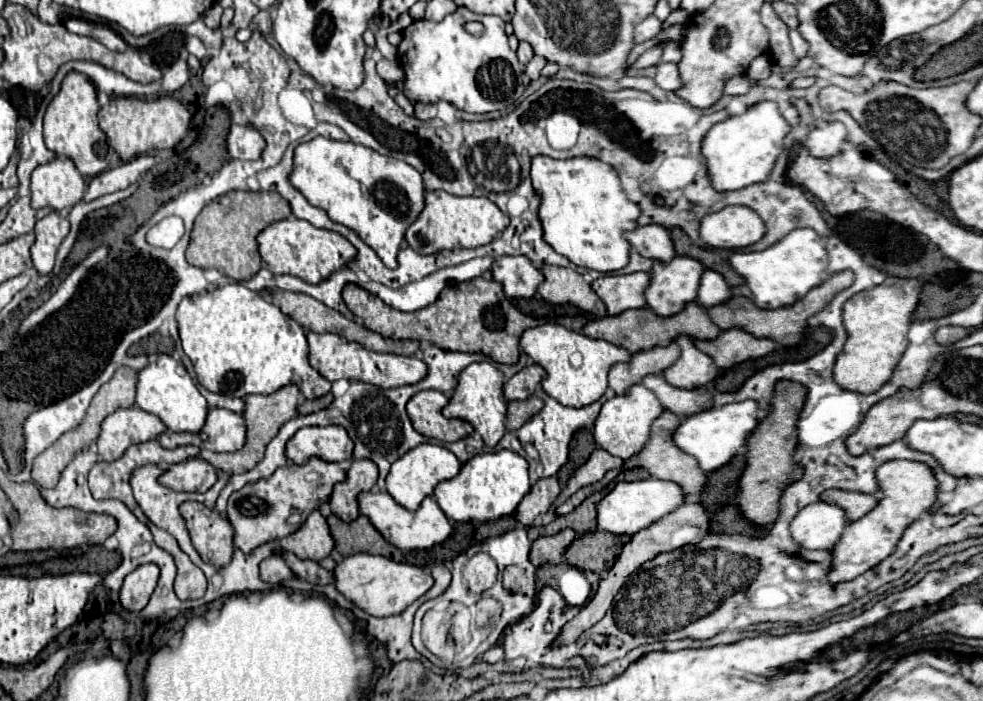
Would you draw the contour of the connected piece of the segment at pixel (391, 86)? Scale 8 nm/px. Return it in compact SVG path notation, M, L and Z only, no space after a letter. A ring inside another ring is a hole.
M381 59L380 62L377 63L377 72L380 74L380 78L386 82L386 86L388 86L388 92L390 92L390 96L394 98L400 90L403 89L403 77L404 70L397 60L386 60Z

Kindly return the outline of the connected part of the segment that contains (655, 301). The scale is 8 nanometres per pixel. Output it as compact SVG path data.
M676 256L672 262L654 262L652 280L646 290L648 308L658 316L672 316L682 312L688 302L698 296L698 284L704 266L688 256Z

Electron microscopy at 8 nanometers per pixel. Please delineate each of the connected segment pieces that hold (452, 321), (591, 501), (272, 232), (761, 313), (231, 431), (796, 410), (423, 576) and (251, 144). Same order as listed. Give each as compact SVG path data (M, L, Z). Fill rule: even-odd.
M482 276L446 288L436 304L430 304L416 312L400 312L356 284L348 284L342 292L342 298L352 314L360 318L368 330L378 332L386 338L428 340L442 350L484 352L500 364L516 364L520 356L522 332L538 326L536 318L526 316L514 308L496 280Z
M598 496L596 498L586 498L570 514L558 516L554 522L550 522L546 526L530 526L528 528L528 536L530 536L530 540L536 540L540 536L558 534L560 530L566 530L566 528L576 530L580 536L586 534L586 532L594 532L598 528L598 520L596 520L598 512L596 512L596 506L598 506Z
M294 216L264 228L258 234L258 246L262 260L270 266L270 272L298 276L308 284L320 284L322 280L326 280L326 276L330 276L330 272L336 272L358 256L356 248L344 236L330 230L314 228L310 222L298 220Z
M844 270L844 272L838 272L838 274L826 278L820 286L812 288L802 300L798 300L798 302L794 302L792 306L786 306L786 308L760 310L750 298L734 296L732 300L728 300L724 304L718 304L714 308L708 308L708 314L714 320L714 324L720 326L722 330L742 328L742 330L750 332L756 338L770 338L770 340L782 344L784 348L796 348L796 346L800 346L804 342L804 332L806 332L806 326L808 326L808 318L814 316L814 314L818 314L822 308L826 308L826 304L838 292L842 292L842 288L848 288L852 282L854 282L854 274L850 270Z
M210 408L202 434L204 436L190 434L190 432L176 434L172 430L166 430L158 438L158 442L164 448L178 448L178 446L194 444L198 448L206 448L212 452L238 452L246 444L244 418L224 408Z
M780 380L774 390L770 414L758 424L758 428L748 438L748 454L746 454L748 464L740 478L738 504L744 510L744 516L754 524L766 526L776 522L784 490L792 482L802 478L802 466L794 460L794 454L798 448L796 422L804 406L804 400L806 400L806 386L790 380Z
M354 554L344 558L342 564L336 566L334 574L336 574L338 592L342 592L350 602L354 602L366 614L376 618L400 614L434 586L434 578L426 570L412 564L394 562L386 556L372 556L372 554Z
M230 126L228 134L228 154L240 160L258 160L266 148L266 140L256 128L250 126Z

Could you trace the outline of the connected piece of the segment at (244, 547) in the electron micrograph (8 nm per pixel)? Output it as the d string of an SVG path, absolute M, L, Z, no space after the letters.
M310 458L306 464L288 464L278 468L270 478L258 480L254 484L246 484L242 490L234 492L228 498L228 520L234 526L234 546L244 554L250 554L254 548L270 542L286 538L296 532L300 524L290 524L288 518L298 514L302 520L310 516L310 512L322 508L330 502L334 484L346 480L346 470L338 462L324 462L320 458Z

